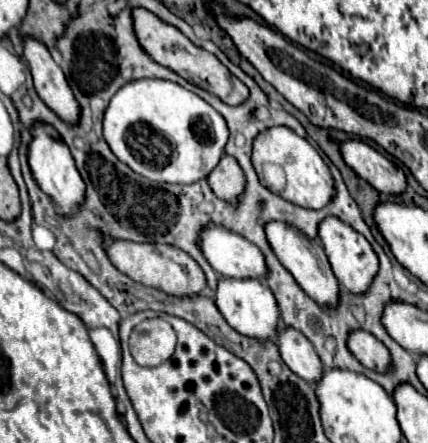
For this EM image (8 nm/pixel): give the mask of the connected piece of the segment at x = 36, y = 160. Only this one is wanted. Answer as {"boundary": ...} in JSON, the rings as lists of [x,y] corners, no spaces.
{"boundary":[[[36,125],[36,129],[32,129],[32,141],[28,145],[28,165],[40,189],[54,201],[56,211],[62,215],[72,215],[78,203],[84,199],[86,185],[74,165],[68,145],[64,145],[64,141],[56,137],[56,129],[52,129],[52,125]]]}

